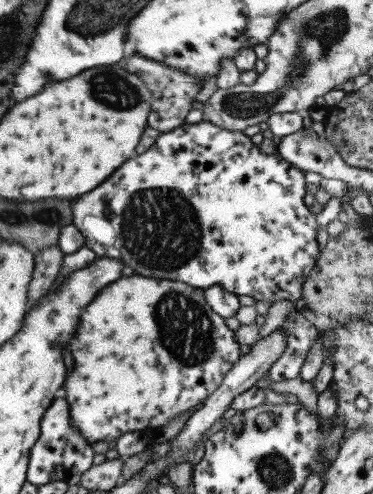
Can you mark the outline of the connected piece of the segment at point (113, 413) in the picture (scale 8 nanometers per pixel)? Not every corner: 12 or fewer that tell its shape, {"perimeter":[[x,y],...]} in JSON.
{"perimeter":[[119,278],[64,380],[90,442],[157,431],[240,357],[203,290]]}

